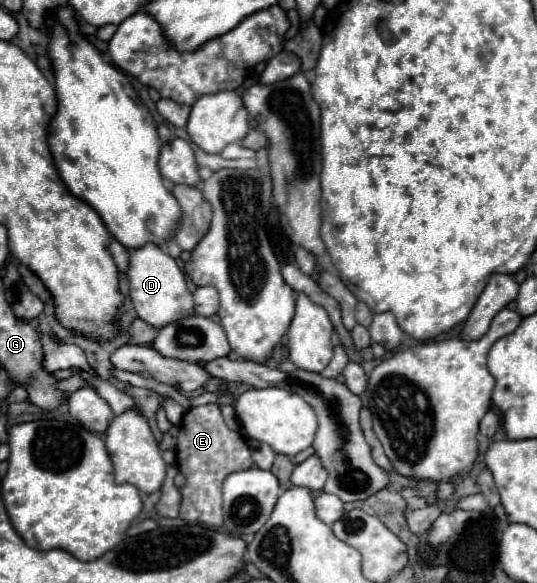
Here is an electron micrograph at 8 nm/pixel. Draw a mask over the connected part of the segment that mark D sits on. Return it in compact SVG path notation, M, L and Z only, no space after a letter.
M146 243L142 247L130 249L130 263L126 277L130 283L130 299L134 303L138 317L154 325L156 329L168 325L170 321L176 321L178 317L194 313L192 293L186 287L186 277L176 265L176 261L166 251L162 251L160 245Z

